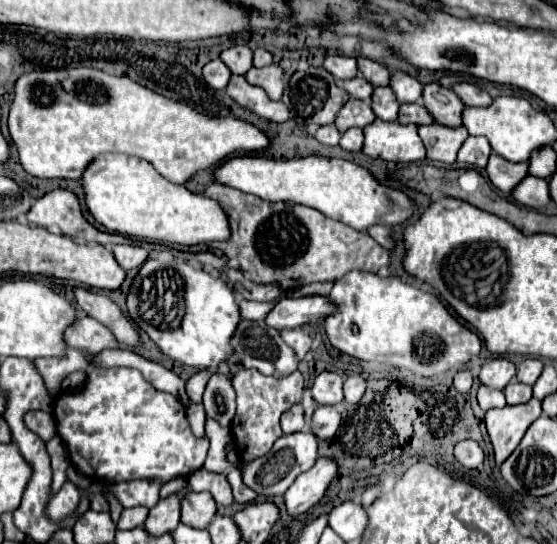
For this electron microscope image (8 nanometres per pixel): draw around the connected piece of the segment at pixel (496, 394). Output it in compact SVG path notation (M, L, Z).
M480 386L478 388L478 404L486 412L490 408L506 406L506 400L504 400L504 394L500 390L494 390L494 388L488 388L488 386Z

